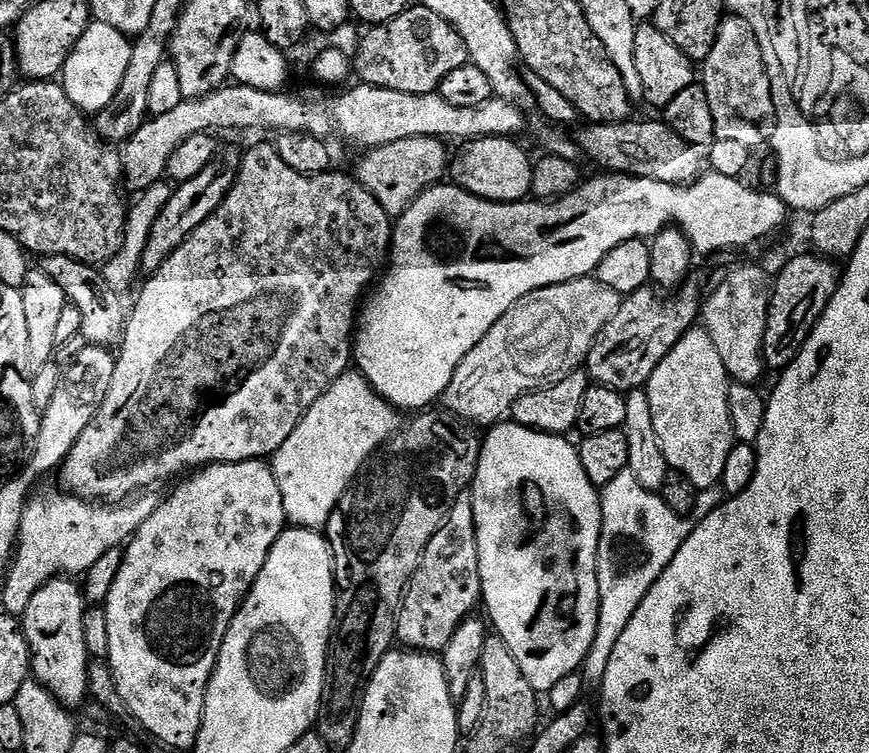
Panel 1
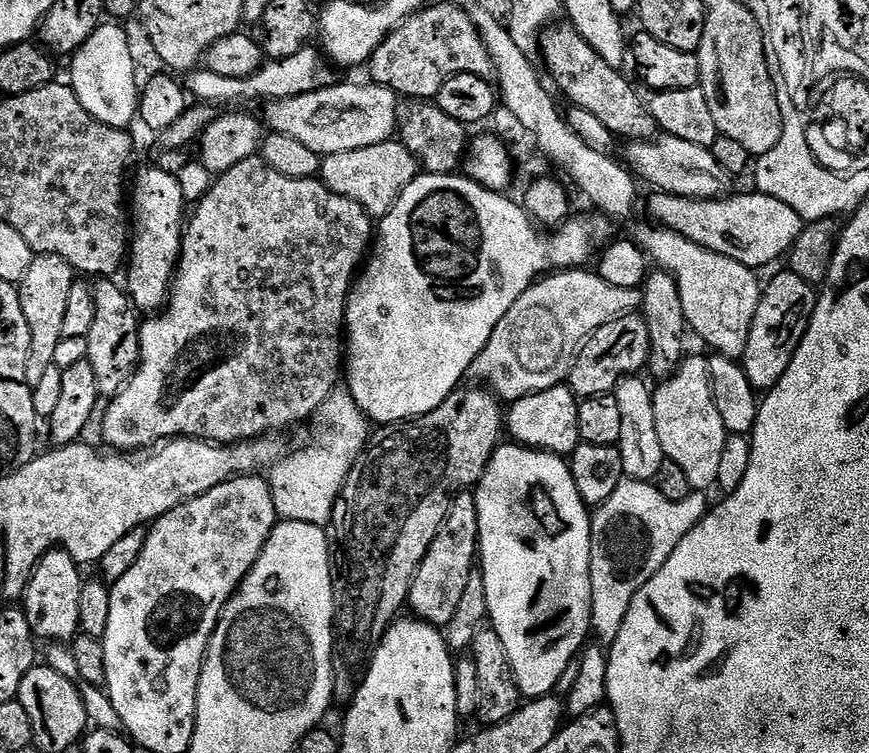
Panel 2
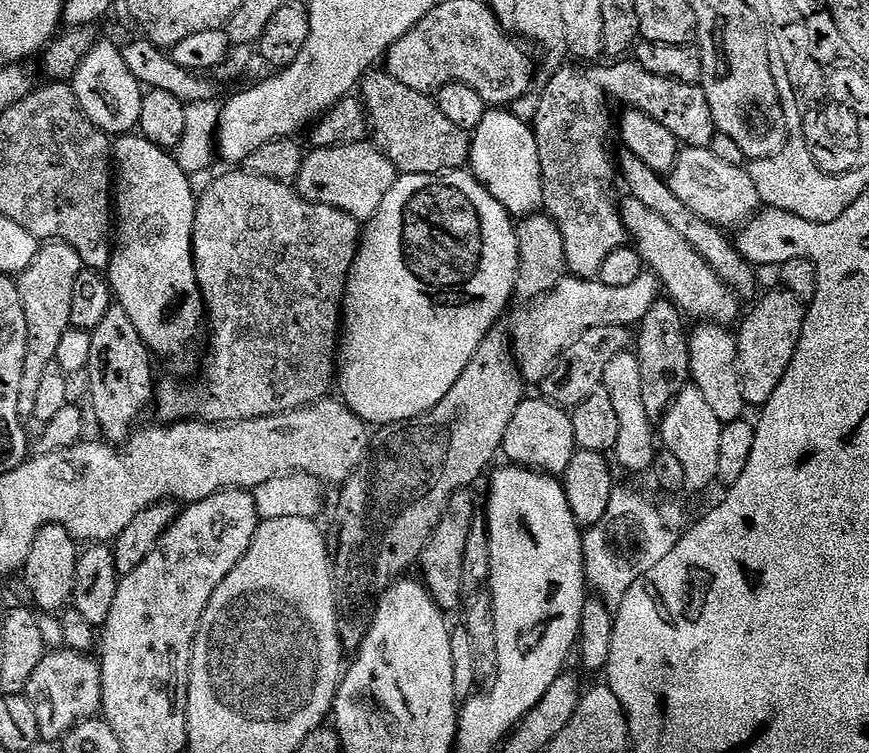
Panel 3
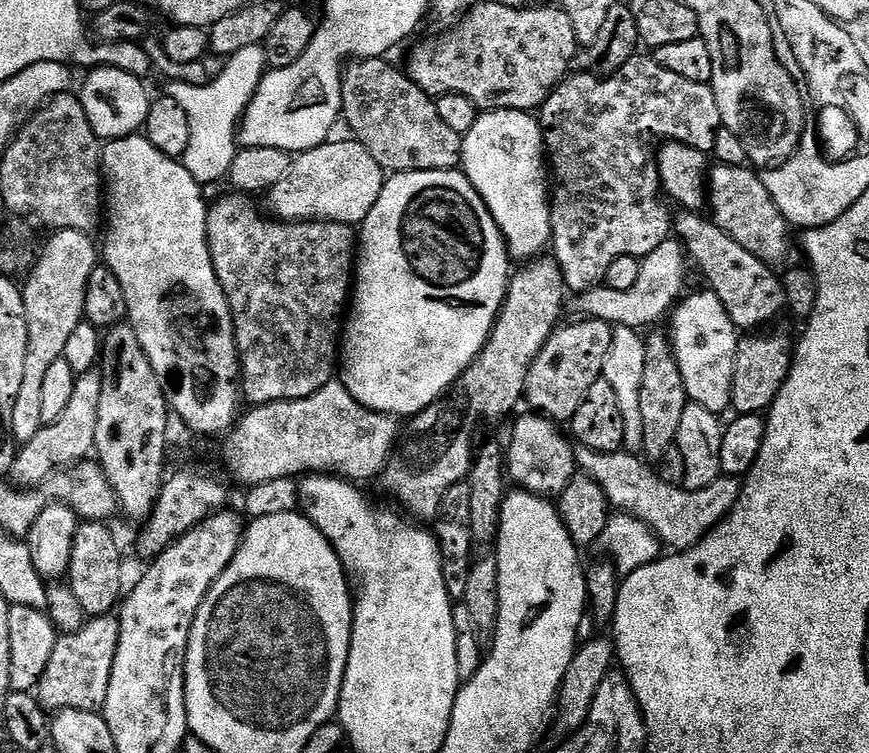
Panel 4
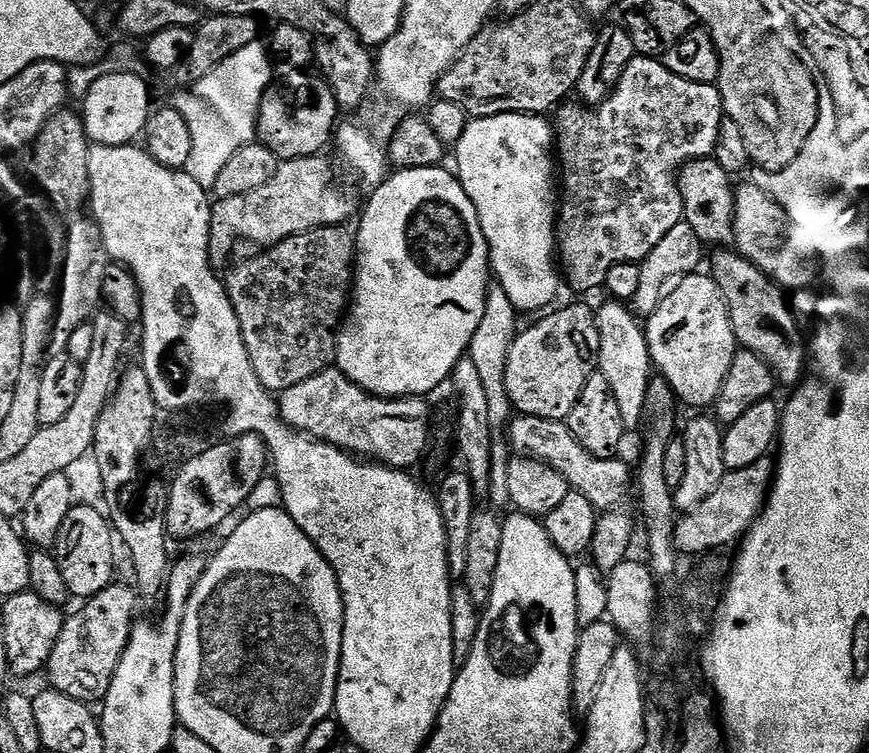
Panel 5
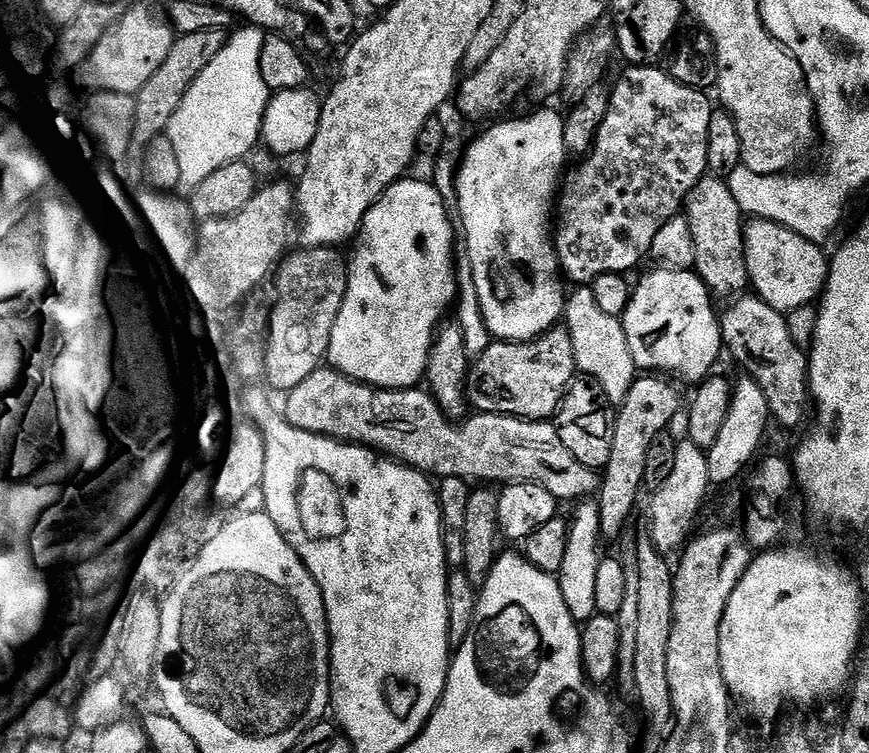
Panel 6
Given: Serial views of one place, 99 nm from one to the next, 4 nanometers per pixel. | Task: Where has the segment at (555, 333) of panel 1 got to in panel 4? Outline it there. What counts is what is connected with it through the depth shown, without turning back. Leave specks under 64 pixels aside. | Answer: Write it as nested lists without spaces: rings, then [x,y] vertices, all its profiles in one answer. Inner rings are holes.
[[[669,238],[660,241],[660,244],[650,255],[640,260],[640,273],[638,274],[638,282],[634,282],[634,286],[630,286],[630,290],[614,290],[607,286],[597,286],[588,292],[579,293],[575,297],[576,308],[584,318],[593,320],[604,320],[606,323],[619,326],[622,328],[635,328],[637,330],[647,329],[649,326],[656,326],[660,319],[667,317],[671,313],[674,305],[681,299],[684,288],[684,260],[686,264],[686,253],[684,245],[679,239]]]

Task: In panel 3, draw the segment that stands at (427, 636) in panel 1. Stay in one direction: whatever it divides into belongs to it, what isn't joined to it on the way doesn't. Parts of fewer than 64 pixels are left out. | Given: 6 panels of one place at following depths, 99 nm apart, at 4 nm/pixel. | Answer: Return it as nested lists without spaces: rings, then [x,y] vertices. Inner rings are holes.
[[[471,491],[455,492],[444,507],[442,518],[430,538],[430,542],[424,547],[424,554],[420,557],[419,567],[424,567],[422,583],[432,595],[432,600],[440,607],[440,611],[451,614],[460,604],[460,595],[466,592],[464,582],[464,567],[462,558],[466,555],[466,542],[470,539],[470,526],[472,519],[478,515],[476,500]]]

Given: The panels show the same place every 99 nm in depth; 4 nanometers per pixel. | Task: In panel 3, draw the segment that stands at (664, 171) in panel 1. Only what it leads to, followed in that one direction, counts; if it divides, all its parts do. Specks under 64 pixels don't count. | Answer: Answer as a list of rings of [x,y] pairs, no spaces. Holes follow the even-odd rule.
[[[685,147],[676,159],[672,171],[667,173],[666,179],[670,190],[676,195],[678,202],[682,202],[682,206],[694,210],[694,214],[721,230],[739,229],[762,208],[758,186],[751,171],[739,164],[722,162],[722,158],[713,154],[711,147]]]

